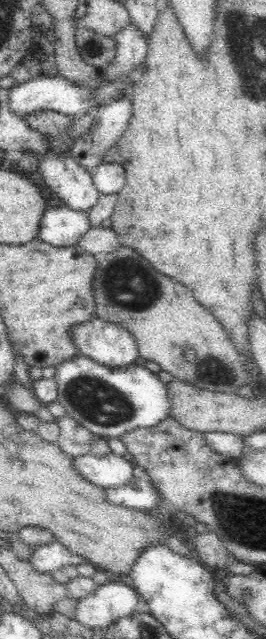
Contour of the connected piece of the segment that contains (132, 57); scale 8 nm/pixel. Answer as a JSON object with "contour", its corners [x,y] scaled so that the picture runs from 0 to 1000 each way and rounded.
{"contour":[[[485,34],[451,45],[429,63],[436,66],[429,97],[395,106],[387,121],[406,127],[489,119],[511,124],[553,83],[553,58],[504,36]]]}

